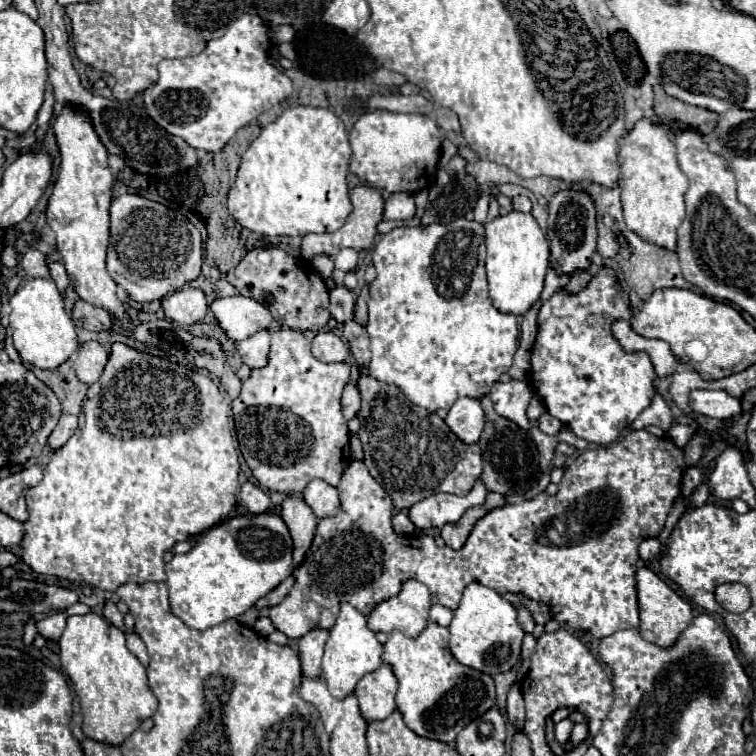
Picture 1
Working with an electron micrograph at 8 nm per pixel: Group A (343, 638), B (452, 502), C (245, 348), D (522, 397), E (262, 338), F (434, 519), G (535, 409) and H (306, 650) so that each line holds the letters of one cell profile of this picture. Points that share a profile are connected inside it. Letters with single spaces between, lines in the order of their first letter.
A
B F
C E
D
G
H

